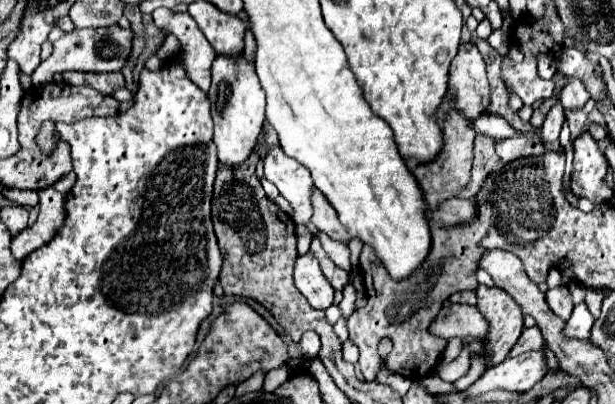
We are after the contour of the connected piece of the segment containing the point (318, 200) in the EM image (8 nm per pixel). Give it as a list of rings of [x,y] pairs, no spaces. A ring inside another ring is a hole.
[[[319,191],[313,193],[313,225],[339,243],[349,243],[353,239],[337,219],[333,205]]]

